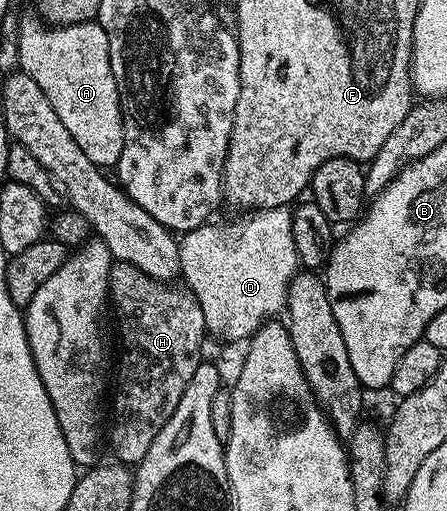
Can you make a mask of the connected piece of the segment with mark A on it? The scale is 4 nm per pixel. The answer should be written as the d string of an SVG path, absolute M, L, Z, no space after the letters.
M21 16L19 68L42 87L42 95L50 99L58 119L66 131L86 151L86 159L101 167L114 167L122 155L124 116L120 110L120 92L110 67L110 43L96 21L77 25L46 27L39 16Z

